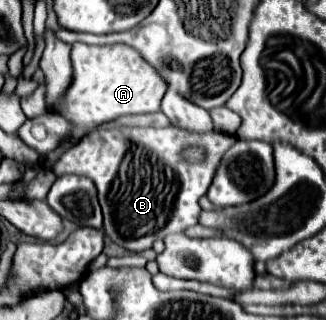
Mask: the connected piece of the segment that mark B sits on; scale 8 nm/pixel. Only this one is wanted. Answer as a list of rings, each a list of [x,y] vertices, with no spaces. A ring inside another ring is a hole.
[[[129,125],[95,129],[57,159],[53,173],[57,177],[73,173],[91,179],[97,187],[105,235],[119,247],[135,253],[149,249],[157,239],[165,239],[171,233],[185,233],[199,223],[199,199],[207,193],[221,157],[235,143],[235,135],[215,129],[207,133],[179,127],[153,129]],[[187,145],[201,145],[207,151],[207,159],[197,165],[185,163],[179,151]]]

